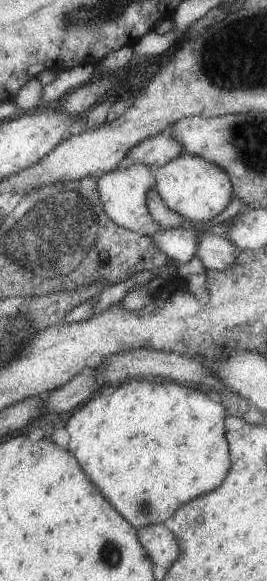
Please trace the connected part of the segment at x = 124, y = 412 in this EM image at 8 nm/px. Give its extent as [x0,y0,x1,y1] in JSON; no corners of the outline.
[67,379,231,529]

